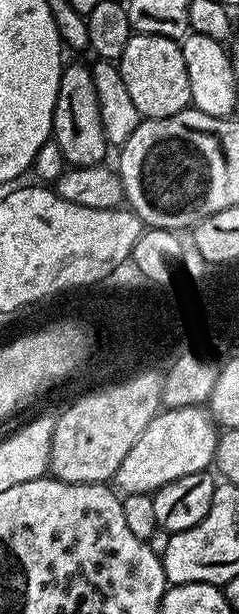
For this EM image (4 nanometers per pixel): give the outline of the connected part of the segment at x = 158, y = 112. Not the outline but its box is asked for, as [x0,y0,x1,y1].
[116,33,191,119]

